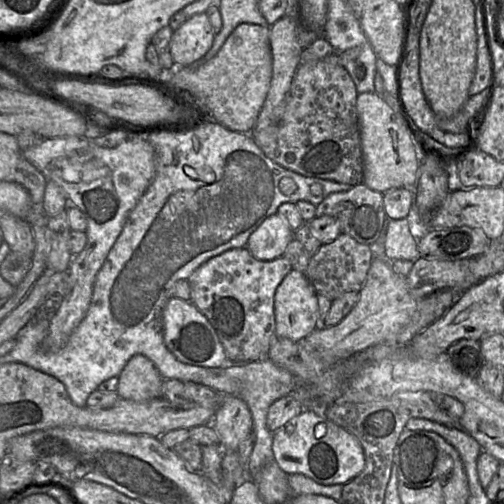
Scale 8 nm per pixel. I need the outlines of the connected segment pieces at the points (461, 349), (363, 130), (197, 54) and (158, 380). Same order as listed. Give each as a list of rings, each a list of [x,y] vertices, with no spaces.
[[[462,339],[452,344],[446,351],[452,365],[462,374],[476,378],[485,361],[480,341]]]
[[[376,92],[359,93],[356,103],[363,160],[363,184],[383,194],[393,188],[414,189],[421,164],[421,151],[405,119]]]
[[[207,13],[196,14],[173,32],[170,52],[176,65],[189,66],[203,58],[212,47],[215,33]]]
[[[134,355],[118,375],[117,394],[121,399],[149,401],[162,397],[164,378],[146,356]]]

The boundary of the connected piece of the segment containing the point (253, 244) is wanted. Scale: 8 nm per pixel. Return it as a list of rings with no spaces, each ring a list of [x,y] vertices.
[[[275,213],[266,218],[249,236],[247,248],[258,260],[274,260],[284,255],[294,237],[285,217]]]

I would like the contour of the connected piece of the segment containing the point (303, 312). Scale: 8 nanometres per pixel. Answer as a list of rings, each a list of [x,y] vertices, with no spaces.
[[[292,269],[274,297],[275,336],[300,342],[318,325],[317,292],[306,275]]]

